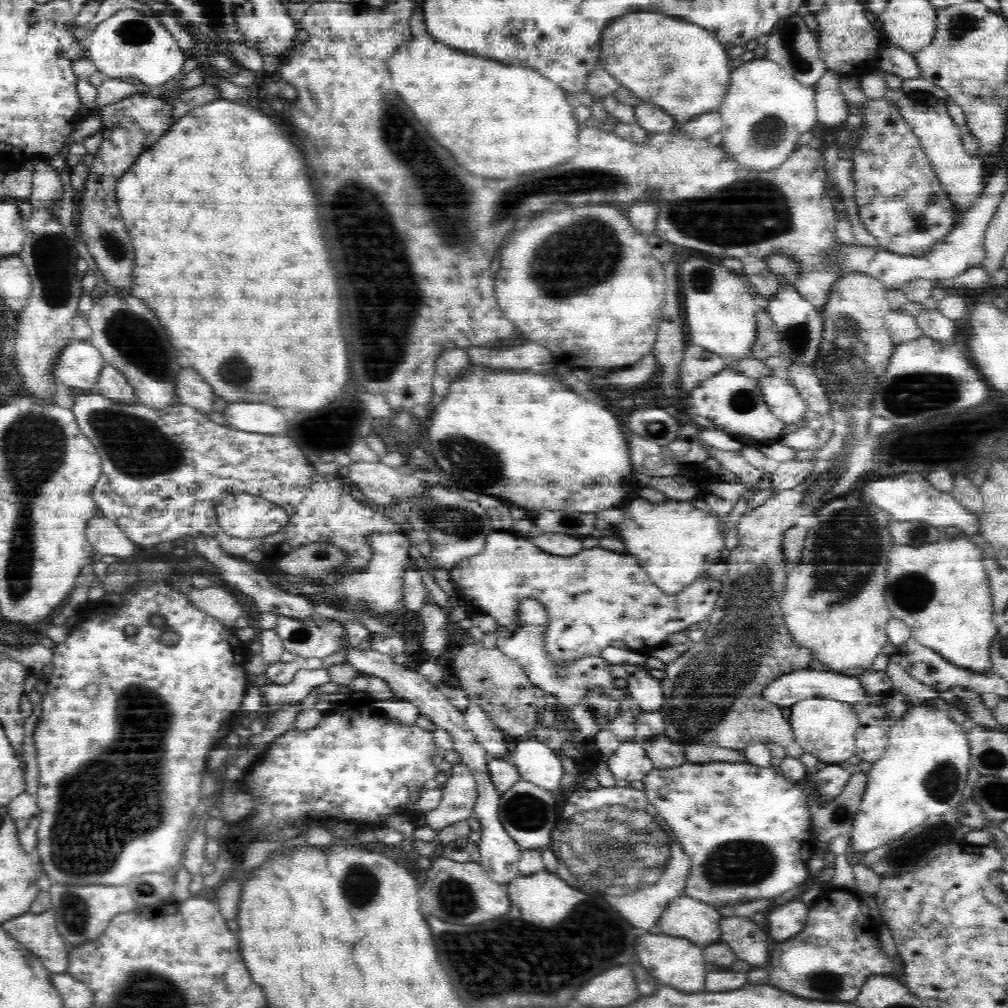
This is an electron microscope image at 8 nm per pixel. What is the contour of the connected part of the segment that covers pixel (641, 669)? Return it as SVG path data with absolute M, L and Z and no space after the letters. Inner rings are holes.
M638 666L637 671L627 678L627 692L642 712L656 712L664 702L664 691L660 679L648 673L646 666Z

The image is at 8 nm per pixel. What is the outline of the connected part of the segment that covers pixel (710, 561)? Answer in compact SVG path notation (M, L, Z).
M630 500L622 506L624 520L614 528L627 553L635 556L650 580L666 594L678 594L691 582L705 575L710 566L721 561L725 534L720 530L723 518L714 511L705 512L682 501L651 504L648 500Z

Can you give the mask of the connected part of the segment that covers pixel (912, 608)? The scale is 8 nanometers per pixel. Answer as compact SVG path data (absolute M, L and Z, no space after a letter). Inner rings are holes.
M966 538L938 540L917 546L894 546L888 553L885 600L892 616L912 627L912 636L920 644L936 651L944 659L970 671L989 673L989 644L997 633L993 623L993 603L990 580L983 562L983 550Z

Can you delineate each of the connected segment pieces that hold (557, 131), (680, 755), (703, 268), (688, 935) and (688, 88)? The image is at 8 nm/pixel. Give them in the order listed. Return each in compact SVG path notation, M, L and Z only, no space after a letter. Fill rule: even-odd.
M420 36L414 38L412 42L406 43L406 46L400 46L400 50L392 56L390 62L390 72L392 72L392 80L394 80L394 88L400 94L400 98L408 104L408 108L416 114L416 118L420 120L420 124L444 146L452 152L452 156L456 158L456 162L460 166L464 166L470 174L478 174L478 176L486 176L486 178L506 178L514 172L532 172L532 170L542 170L542 168L550 168L550 166L560 165L563 162L570 161L572 157L578 154L581 149L579 143L579 122L575 118L575 103L567 99L567 93L564 92L556 83L548 80L542 73L537 70L523 67L512 63L496 62L496 60L488 60L482 56L470 56L466 52L454 50L450 46L444 46L442 42L434 39L432 36Z
M664 734L648 737L641 744L655 768L672 768L686 762L683 749Z
M690 258L680 268L680 286L686 304L686 320L690 328L690 343L704 347L713 353L734 355L736 360L751 357L751 348L757 335L756 313L760 308L755 302L755 292L748 285L747 278L740 272L733 272L722 265L702 258Z
M690 895L673 898L658 918L656 928L668 936L690 939L700 947L721 942L718 908Z
M629 13L612 22L601 35L599 67L608 71L644 103L660 106L676 124L717 111L730 88L728 47L714 31L684 19Z

